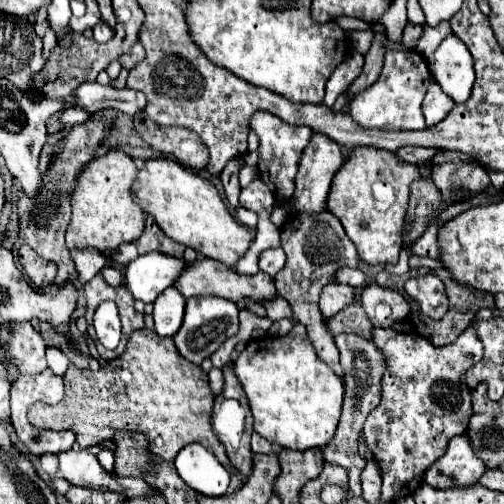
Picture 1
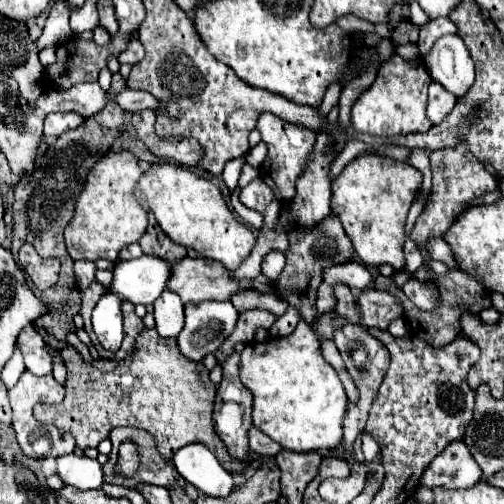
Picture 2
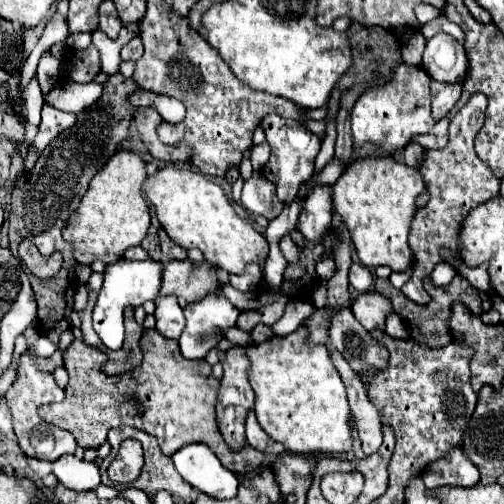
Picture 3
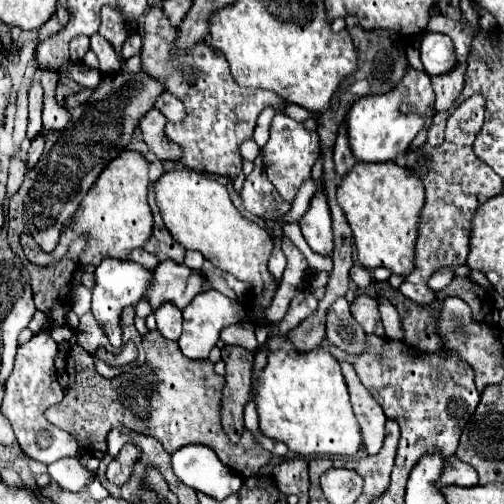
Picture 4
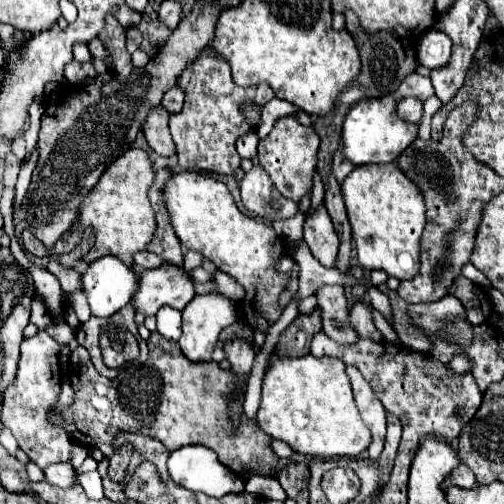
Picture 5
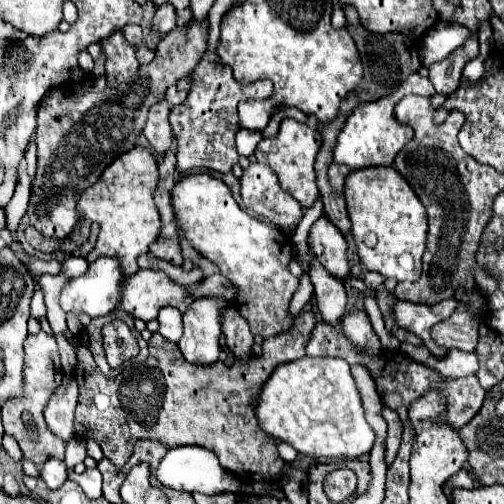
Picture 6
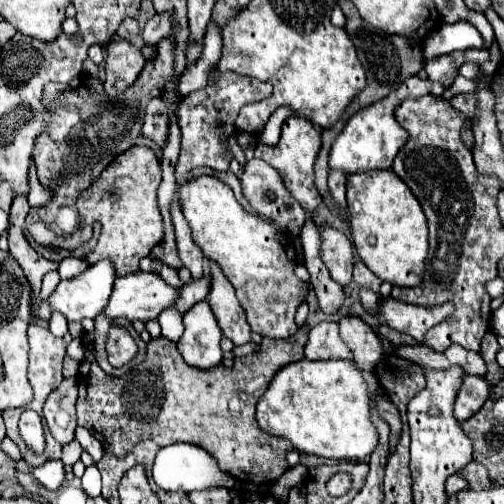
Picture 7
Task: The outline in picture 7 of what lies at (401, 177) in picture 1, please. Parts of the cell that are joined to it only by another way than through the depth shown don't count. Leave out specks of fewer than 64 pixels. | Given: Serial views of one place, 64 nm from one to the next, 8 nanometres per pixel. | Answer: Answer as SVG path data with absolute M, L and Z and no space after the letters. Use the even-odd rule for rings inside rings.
M392 170L364 172L360 176L348 176L346 200L352 242L364 264L382 282L402 288L420 286L428 256L428 226L420 202L412 196L410 188ZM368 238L376 238L376 244L370 244Z

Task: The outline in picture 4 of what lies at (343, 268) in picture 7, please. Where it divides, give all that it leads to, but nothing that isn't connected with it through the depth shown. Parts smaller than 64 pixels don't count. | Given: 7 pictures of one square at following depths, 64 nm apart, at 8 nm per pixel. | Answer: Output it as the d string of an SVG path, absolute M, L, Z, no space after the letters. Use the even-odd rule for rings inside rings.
M324 194L312 198L310 210L300 218L300 228L312 252L320 256L332 256L334 252L332 220L330 220L330 210Z

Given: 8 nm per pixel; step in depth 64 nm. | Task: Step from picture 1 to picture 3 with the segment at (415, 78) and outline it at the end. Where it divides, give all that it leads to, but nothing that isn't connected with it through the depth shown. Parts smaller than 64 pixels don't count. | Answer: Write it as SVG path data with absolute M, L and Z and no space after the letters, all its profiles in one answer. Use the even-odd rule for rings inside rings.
M402 64L400 68L396 68L396 80L392 80L392 84L388 84L388 88L374 88L372 92L364 92L354 108L352 108L352 138L356 146L364 146L364 144L372 144L376 148L380 148L386 156L392 156L396 150L404 150L406 144L412 140L412 136L418 134L426 134L432 130L434 120L432 120L432 112L430 112L430 76L424 72L424 68L418 66L408 66Z

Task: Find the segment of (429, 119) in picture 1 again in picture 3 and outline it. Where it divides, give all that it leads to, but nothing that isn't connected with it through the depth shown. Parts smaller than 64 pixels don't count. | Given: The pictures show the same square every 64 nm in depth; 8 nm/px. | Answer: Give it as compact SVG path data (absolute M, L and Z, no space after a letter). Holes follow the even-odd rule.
M432 80L430 90L432 90L432 116L434 116L434 120L440 120L458 102L458 98L462 94L462 84L460 82L448 84L448 82Z

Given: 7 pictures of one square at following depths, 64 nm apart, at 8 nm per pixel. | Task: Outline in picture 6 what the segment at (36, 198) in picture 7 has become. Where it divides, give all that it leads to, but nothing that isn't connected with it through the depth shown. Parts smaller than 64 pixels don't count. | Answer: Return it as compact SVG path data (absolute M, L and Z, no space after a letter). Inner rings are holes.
M34 142L28 146L28 152L26 152L26 172L34 180L36 176L36 144Z

